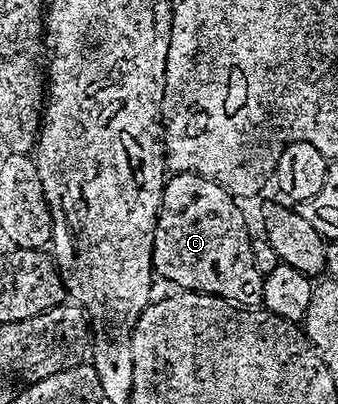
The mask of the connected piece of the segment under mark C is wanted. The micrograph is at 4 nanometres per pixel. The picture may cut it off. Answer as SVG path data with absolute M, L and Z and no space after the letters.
M179 171L166 178L165 186L161 189L161 211L157 214L157 224L153 230L153 270L169 283L174 283L174 288L182 291L197 291L201 295L217 295L227 299L234 305L245 309L257 309L263 304L263 281L265 275L257 268L257 259L253 256L253 243L249 240L249 227L245 224L245 215L237 208L238 200L229 194L227 189L215 185L215 181L207 181L207 177L199 177L195 173Z

